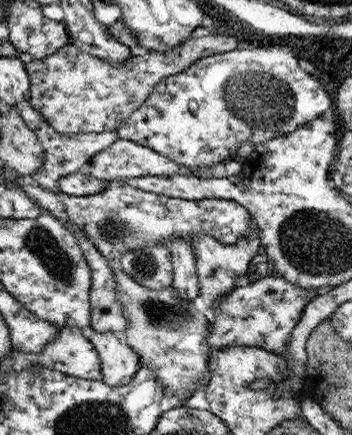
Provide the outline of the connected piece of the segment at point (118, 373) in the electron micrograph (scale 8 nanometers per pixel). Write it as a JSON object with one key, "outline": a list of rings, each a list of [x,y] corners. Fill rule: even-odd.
{"outline":[[[94,332],[89,341],[101,355],[102,382],[112,389],[129,385],[141,367],[136,351],[124,343],[121,335],[112,332]]]}

